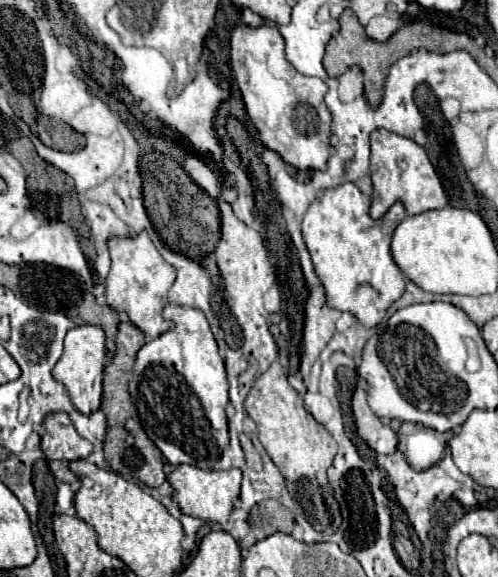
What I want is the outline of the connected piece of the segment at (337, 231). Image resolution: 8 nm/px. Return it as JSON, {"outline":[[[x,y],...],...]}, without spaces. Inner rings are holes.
{"outline":[[[345,182],[345,184],[337,186],[337,188],[321,192],[313,200],[313,204],[309,206],[309,210],[305,214],[305,220],[303,220],[303,240],[305,240],[307,250],[311,254],[315,274],[317,274],[317,278],[321,280],[321,284],[325,288],[327,306],[337,308],[341,312],[351,312],[365,328],[377,326],[383,320],[387,308],[395,300],[399,300],[403,296],[403,292],[405,292],[405,278],[403,278],[401,270],[397,268],[397,264],[393,262],[391,248],[389,248],[395,226],[405,218],[405,208],[403,208],[401,202],[395,202],[391,206],[391,210],[383,218],[373,220],[369,216],[369,204],[371,204],[371,198],[367,194],[363,194],[353,182]],[[361,284],[373,286],[379,292],[379,300],[359,300],[357,290],[359,290]]]}

